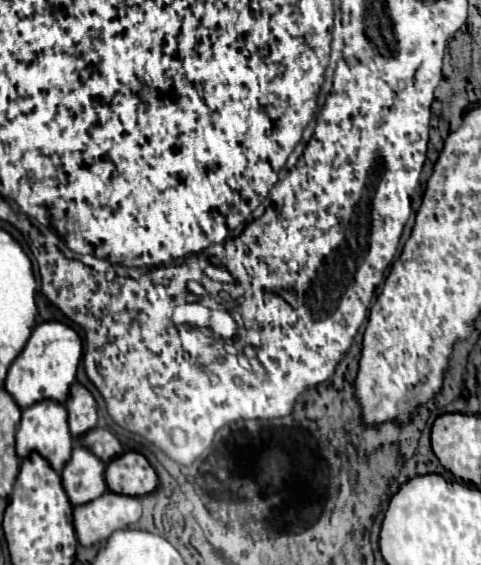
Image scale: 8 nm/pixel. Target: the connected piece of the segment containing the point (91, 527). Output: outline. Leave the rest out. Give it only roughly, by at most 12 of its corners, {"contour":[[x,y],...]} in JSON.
{"contour":[[104,492],[74,508],[82,546],[136,524],[140,498]]}

